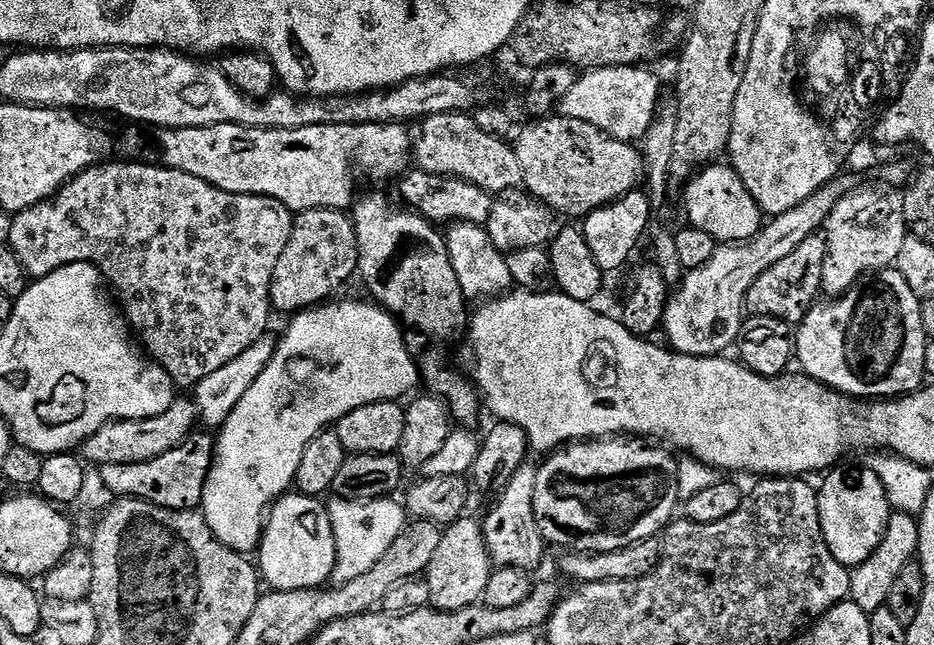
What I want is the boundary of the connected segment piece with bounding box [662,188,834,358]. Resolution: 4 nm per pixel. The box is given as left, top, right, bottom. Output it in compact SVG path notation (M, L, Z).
M820 189L813 195L808 196L806 202L800 203L794 210L787 211L786 214L773 217L748 243L742 245L724 244L717 247L714 255L700 268L691 269L680 288L675 289L673 297L669 299L667 307L664 309L664 320L662 330L670 342L669 347L679 355L692 357L708 357L721 355L722 350L728 349L735 343L740 329L744 325L744 300L745 294L750 286L760 277L770 266L776 265L797 249L806 238L813 236L826 223L834 207L834 195L831 189Z

